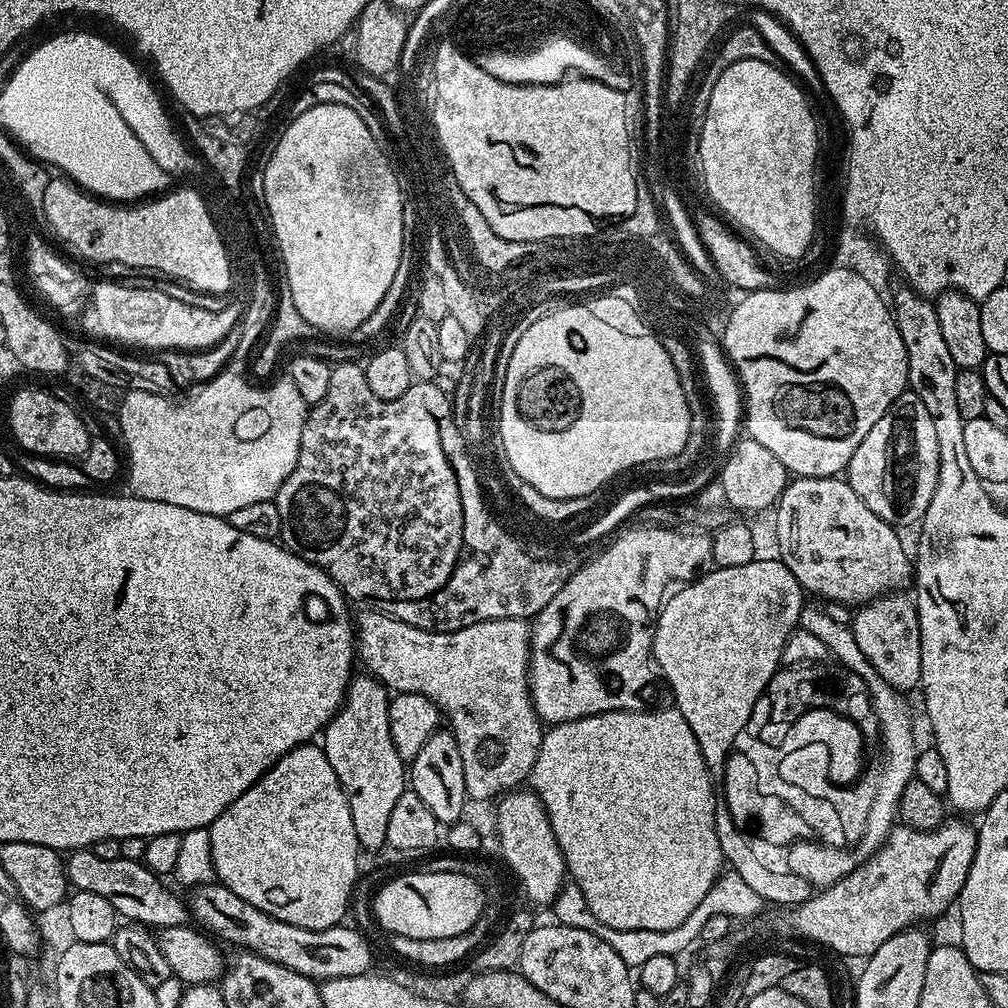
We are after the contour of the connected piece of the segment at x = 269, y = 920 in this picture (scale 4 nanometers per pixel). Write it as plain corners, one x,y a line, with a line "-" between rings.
219,882
195,885
191,892
192,897
186,900
188,911
201,929
215,934
221,941
240,944
236,946
256,956
278,962
278,966
286,966
286,970
294,970
294,974
323,982
362,976
371,969
368,967
372,964
372,948
364,941
363,934
352,928
337,926
326,930
306,930
302,926
290,926
290,922
282,922
250,906
250,902
242,902
234,890

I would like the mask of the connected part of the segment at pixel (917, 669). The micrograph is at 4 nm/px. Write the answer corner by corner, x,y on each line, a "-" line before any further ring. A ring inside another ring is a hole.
908,594
877,596
868,604
857,607
850,620
854,642
886,683
897,692
911,693
920,687
922,674
922,642
916,601

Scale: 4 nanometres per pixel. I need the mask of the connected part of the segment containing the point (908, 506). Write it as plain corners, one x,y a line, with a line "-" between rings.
906,390
893,402
890,410
874,422
870,434
862,438
858,450
854,450
854,458
848,463
846,479
858,498
862,498
878,518
893,526
916,526
924,519
930,498
934,498
939,465
934,422
930,422
922,398

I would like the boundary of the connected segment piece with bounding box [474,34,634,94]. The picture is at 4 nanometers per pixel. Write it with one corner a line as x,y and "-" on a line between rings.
554,34
544,41
532,52
504,52
502,50
490,50
475,55
476,64
484,69
486,74
498,78
507,84
556,84
565,79
566,75
574,73
581,77
602,81
611,89
616,89
625,94
631,93
634,80
631,74
624,68
614,64
611,57
601,57
593,52
589,45
581,44
577,40
562,34

